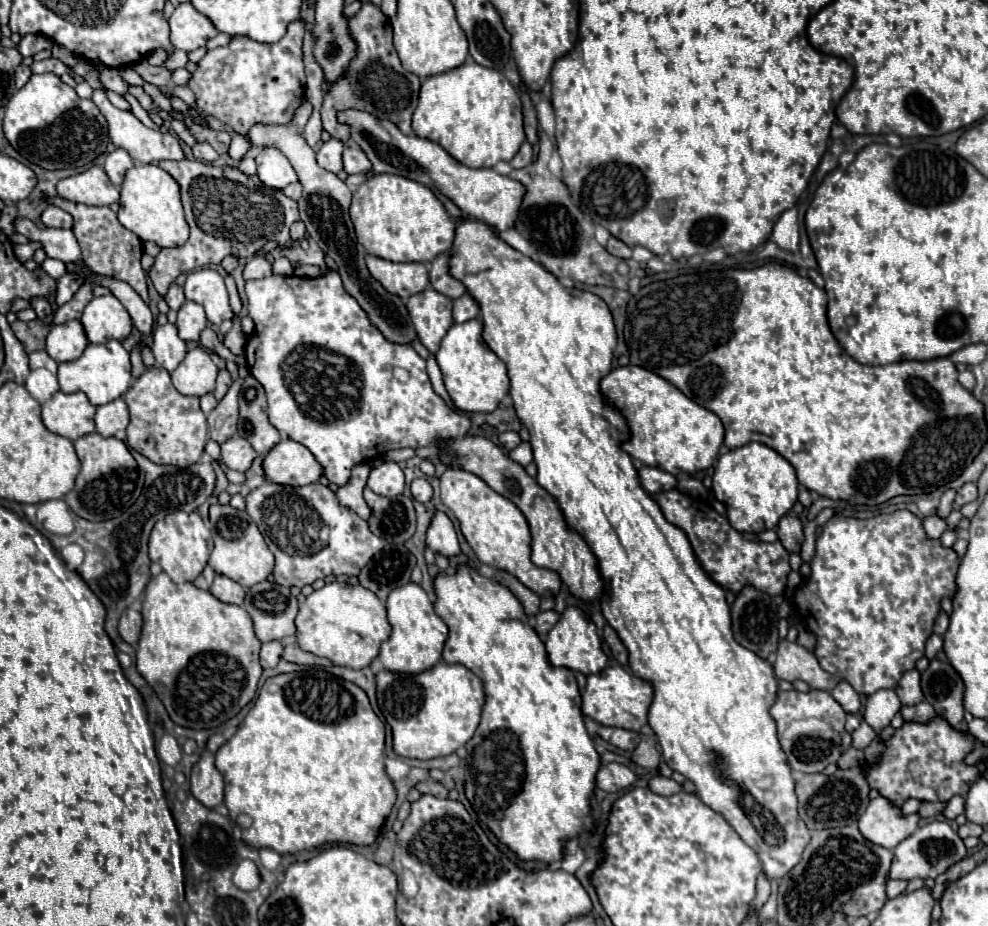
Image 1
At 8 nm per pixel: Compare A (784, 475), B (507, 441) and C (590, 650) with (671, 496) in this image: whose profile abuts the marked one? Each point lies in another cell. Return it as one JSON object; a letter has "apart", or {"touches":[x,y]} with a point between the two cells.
{"A":{"touches":[733,527]},"B":"apart","C":"apart"}

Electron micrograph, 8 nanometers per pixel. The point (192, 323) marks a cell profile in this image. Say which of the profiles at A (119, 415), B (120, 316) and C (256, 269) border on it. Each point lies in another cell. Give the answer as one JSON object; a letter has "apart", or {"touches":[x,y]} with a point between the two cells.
{"A":"apart","B":"apart","C":"apart"}

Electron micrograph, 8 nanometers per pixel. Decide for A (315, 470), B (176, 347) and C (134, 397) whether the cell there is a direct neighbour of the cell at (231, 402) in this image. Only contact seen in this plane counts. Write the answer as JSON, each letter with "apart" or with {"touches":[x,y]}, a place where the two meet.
{"A":"apart","B":"apart","C":{"touches":[207,424]}}

